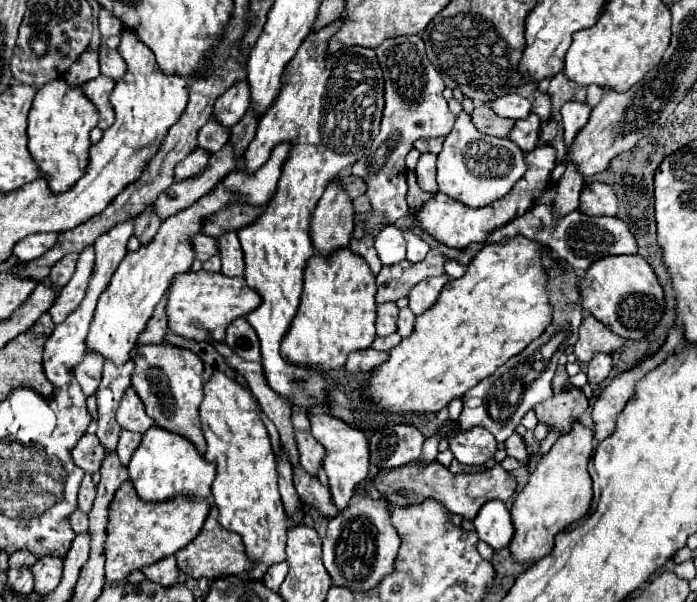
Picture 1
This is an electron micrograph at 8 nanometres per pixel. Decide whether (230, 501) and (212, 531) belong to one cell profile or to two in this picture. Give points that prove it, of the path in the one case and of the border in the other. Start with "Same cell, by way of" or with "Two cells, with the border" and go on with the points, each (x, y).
Two cells, with the border (213, 503), (217, 506), (218, 520), (221, 527), (241, 536), (246, 553)

